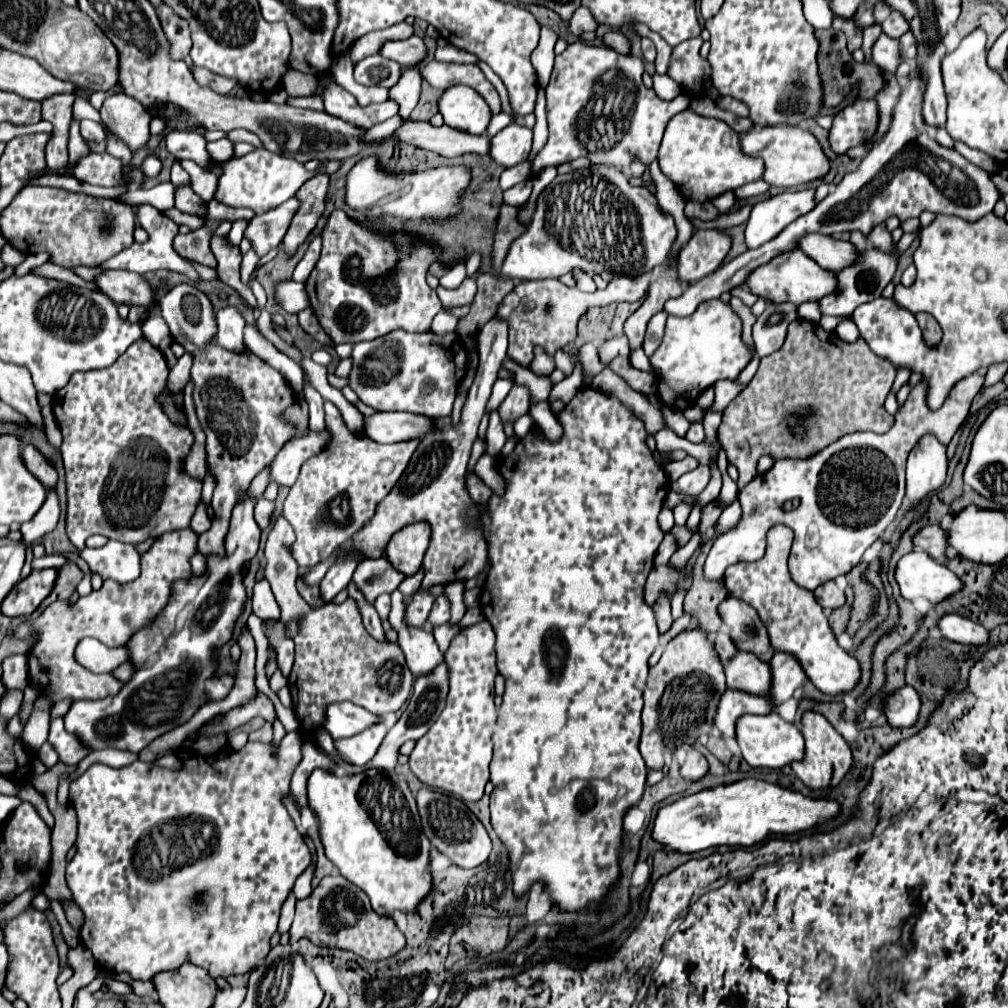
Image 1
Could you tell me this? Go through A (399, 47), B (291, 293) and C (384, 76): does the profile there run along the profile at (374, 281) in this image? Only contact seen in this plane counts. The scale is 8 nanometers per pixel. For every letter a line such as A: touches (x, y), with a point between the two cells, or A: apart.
A: apart
B: touches (307, 295)
C: apart

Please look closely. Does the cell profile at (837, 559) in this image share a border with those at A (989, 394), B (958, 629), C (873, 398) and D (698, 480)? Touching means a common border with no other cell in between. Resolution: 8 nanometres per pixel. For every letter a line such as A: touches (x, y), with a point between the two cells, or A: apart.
A: touches (972, 401)
B: apart
C: touches (837, 440)
D: apart

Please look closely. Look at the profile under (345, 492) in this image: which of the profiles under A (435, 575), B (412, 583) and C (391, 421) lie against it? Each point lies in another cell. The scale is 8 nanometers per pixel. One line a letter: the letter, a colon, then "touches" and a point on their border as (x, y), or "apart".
A: touches (388, 492)
B: apart
C: touches (389, 442)

